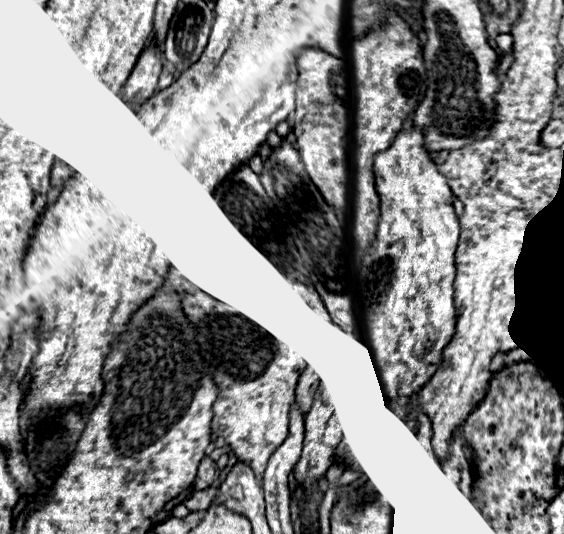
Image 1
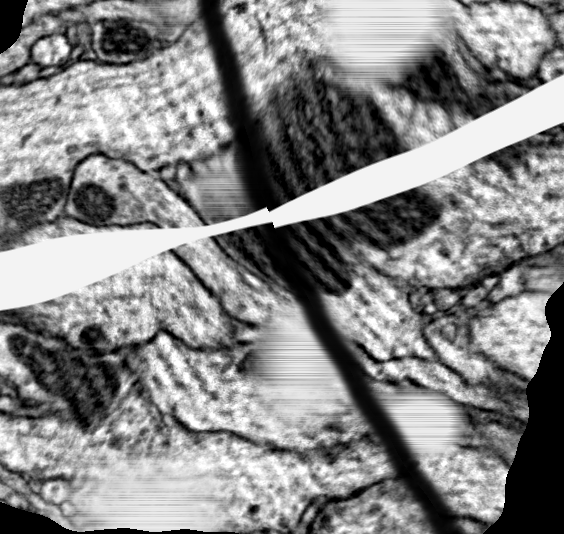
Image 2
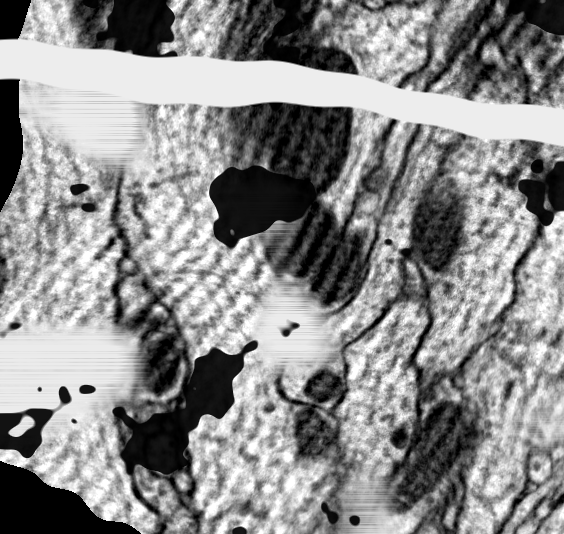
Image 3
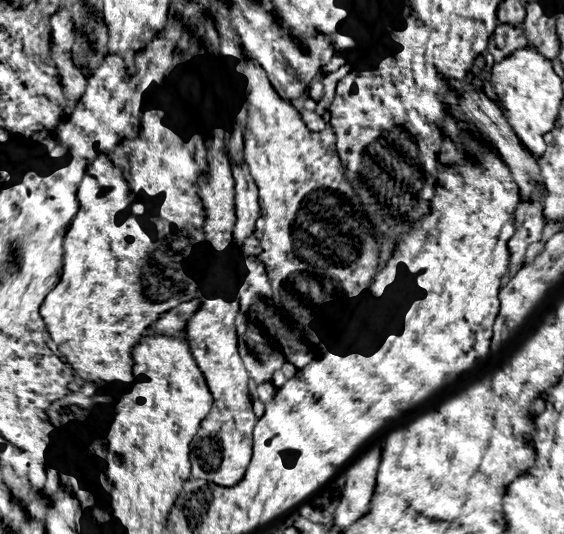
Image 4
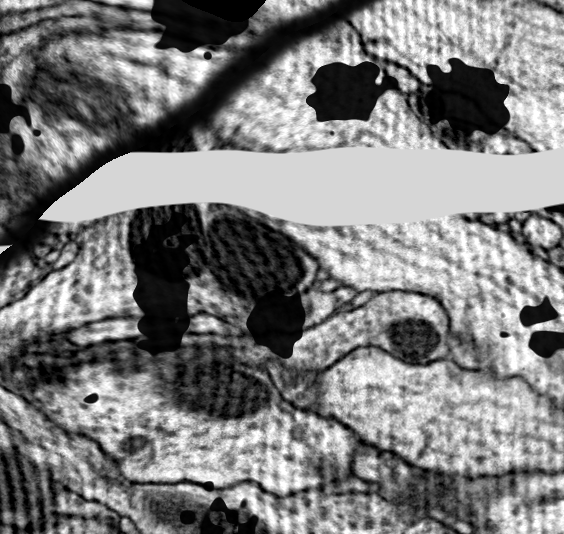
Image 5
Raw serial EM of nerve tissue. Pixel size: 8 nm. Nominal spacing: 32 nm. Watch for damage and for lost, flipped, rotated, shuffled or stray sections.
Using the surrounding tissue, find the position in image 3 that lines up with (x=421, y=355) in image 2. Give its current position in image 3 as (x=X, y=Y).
(x=431, y=17)

